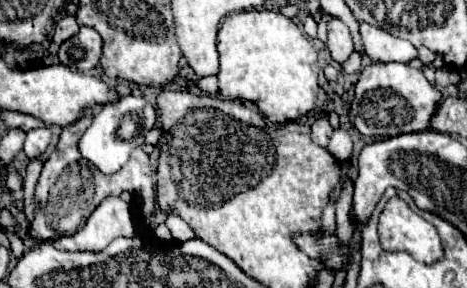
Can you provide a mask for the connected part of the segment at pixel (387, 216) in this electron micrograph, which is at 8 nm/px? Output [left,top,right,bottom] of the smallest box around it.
[379,197,443,263]

